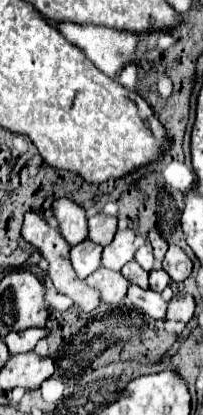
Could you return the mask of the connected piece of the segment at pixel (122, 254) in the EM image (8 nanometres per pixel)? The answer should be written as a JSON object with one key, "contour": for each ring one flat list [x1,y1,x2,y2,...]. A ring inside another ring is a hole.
{"contour":[[131,229,117,231,115,239,103,251,103,267,111,271,121,271,123,265,135,257,135,251,137,251,135,237,137,235]]}

